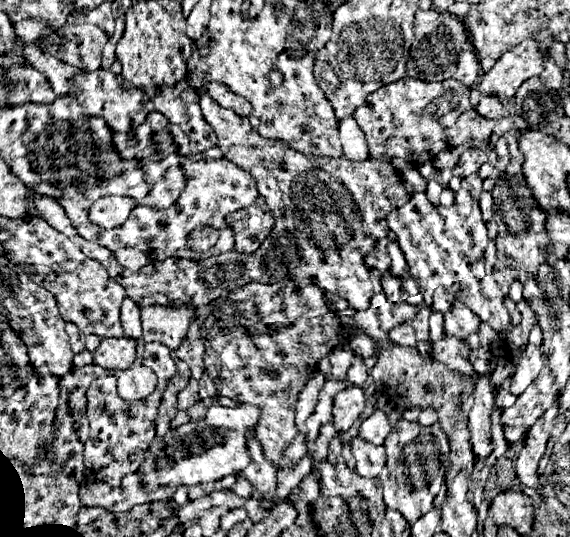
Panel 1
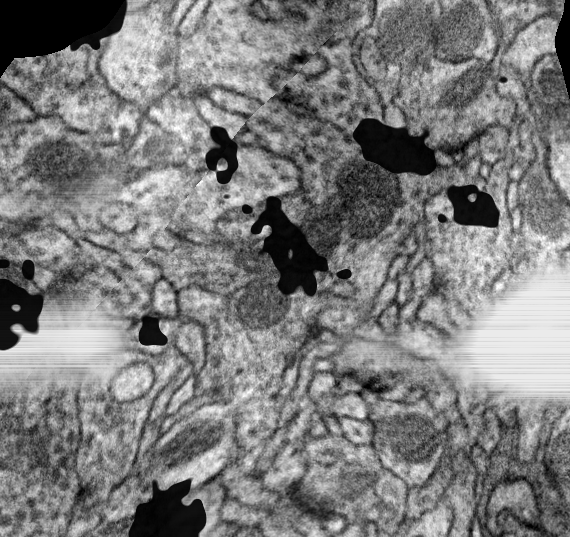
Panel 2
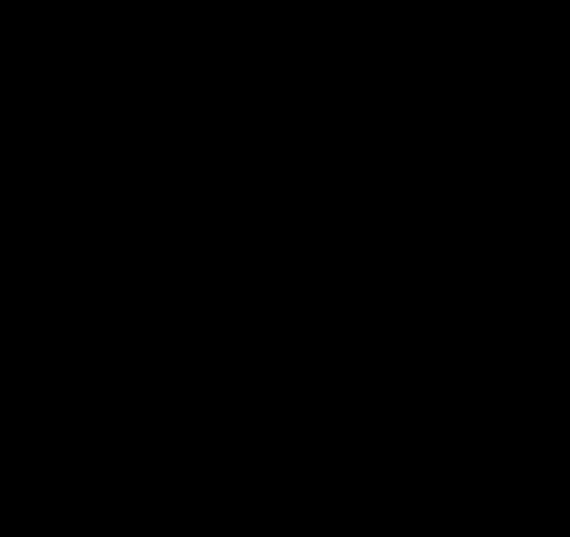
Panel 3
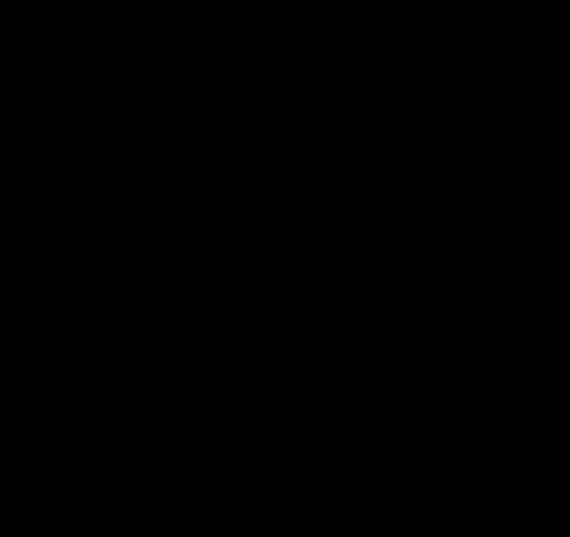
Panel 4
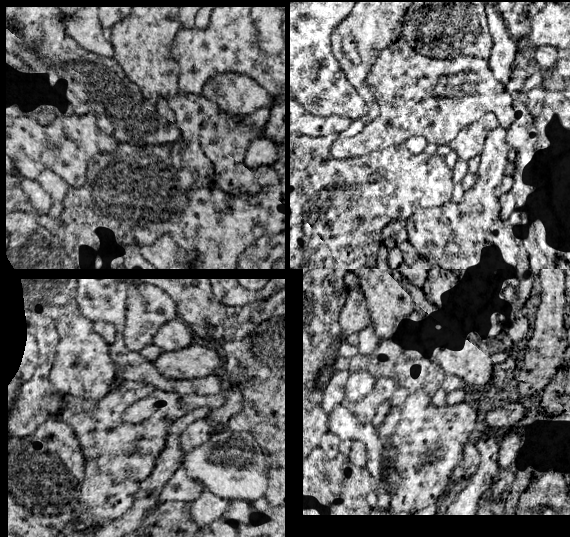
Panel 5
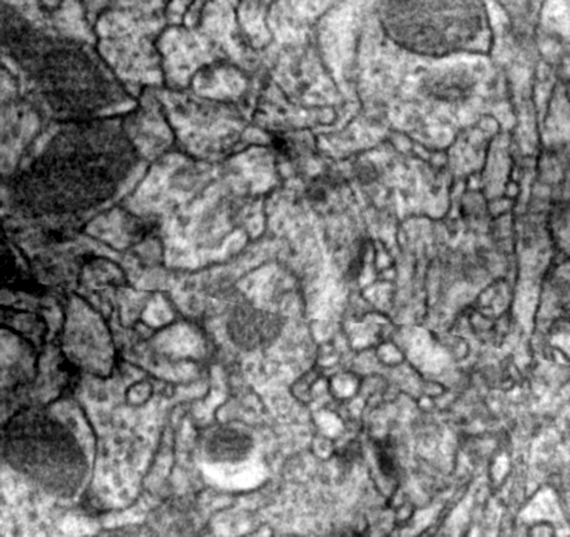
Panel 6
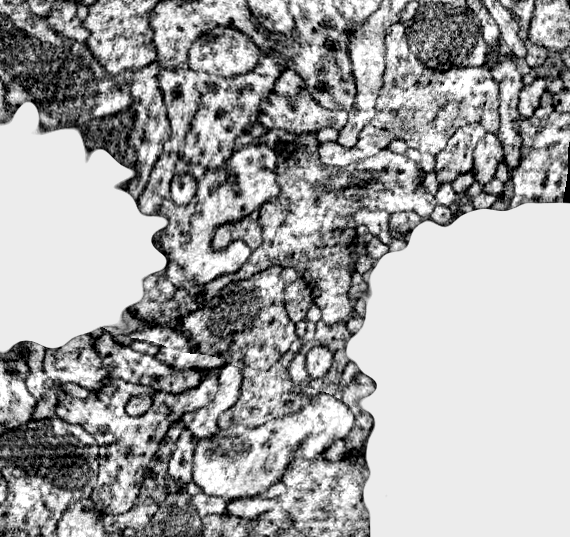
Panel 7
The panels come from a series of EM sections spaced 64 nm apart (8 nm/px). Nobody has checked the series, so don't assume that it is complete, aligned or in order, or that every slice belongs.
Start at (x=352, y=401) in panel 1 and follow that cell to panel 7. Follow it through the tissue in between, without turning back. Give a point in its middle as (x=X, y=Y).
(x=319, y=361)

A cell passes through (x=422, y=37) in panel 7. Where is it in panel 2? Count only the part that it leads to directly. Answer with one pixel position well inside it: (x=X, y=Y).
(x=465, y=28)

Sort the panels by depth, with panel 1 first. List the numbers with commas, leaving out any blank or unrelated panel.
1, 2, 5, 6, 7

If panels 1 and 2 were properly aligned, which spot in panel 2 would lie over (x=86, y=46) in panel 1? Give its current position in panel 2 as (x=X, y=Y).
(x=65, y=66)

